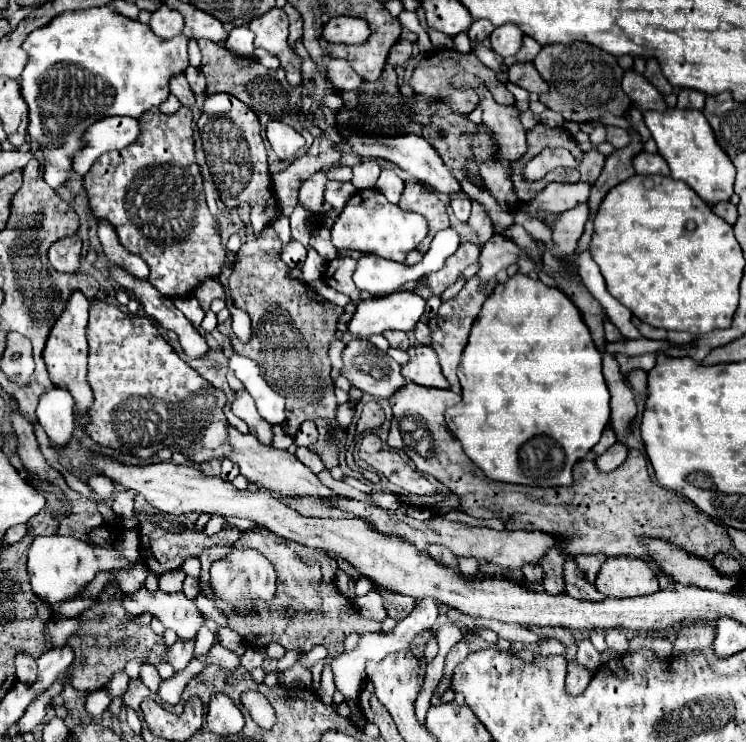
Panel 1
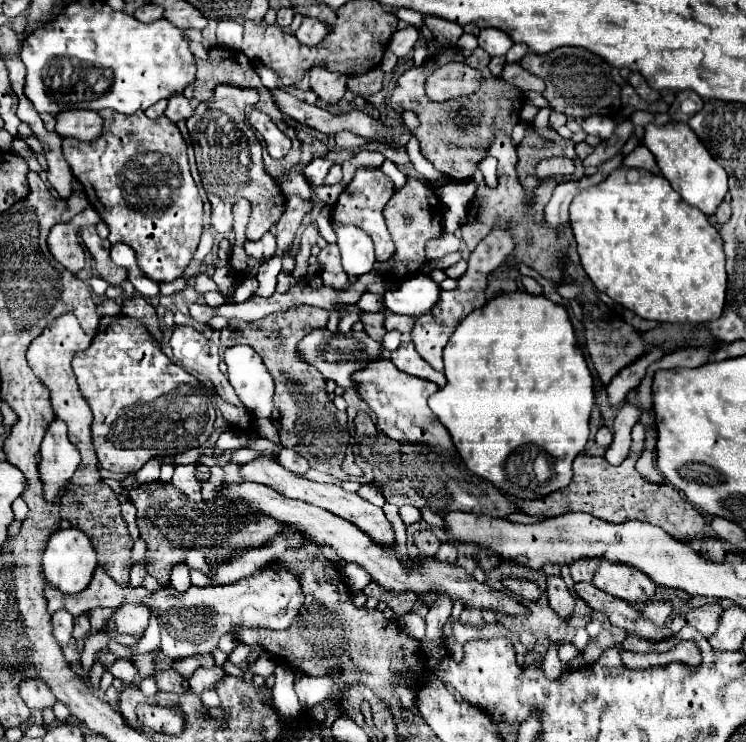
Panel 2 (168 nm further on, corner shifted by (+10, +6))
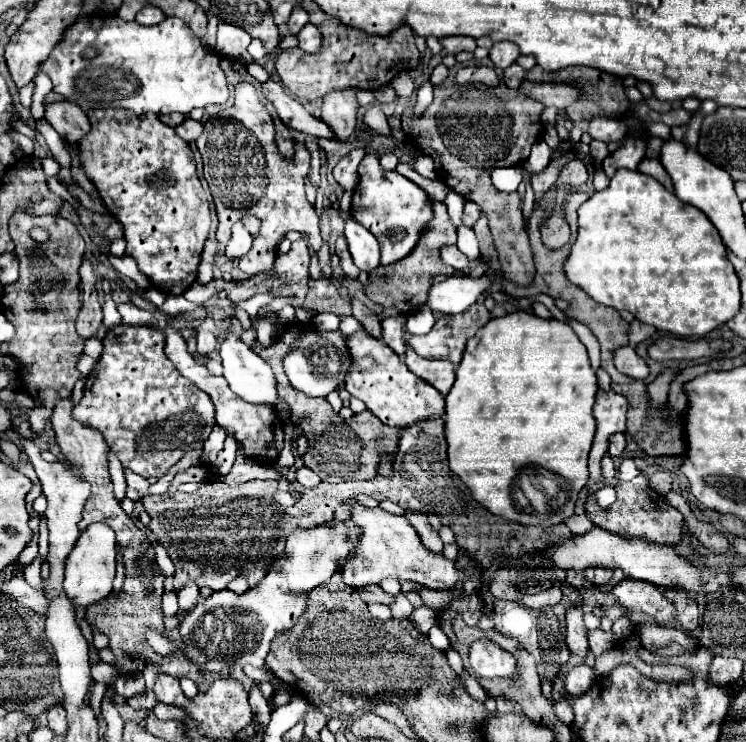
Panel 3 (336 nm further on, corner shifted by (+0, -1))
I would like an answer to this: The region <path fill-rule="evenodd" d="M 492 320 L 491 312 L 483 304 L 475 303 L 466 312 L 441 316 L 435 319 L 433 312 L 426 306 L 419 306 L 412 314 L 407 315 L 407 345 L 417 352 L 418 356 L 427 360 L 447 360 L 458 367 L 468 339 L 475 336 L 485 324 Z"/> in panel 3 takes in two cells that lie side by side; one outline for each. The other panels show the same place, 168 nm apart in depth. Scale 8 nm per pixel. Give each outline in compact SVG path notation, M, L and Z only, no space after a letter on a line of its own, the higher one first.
M475 303L470 308L467 308L466 312L441 316L441 318L436 320L430 332L426 334L407 336L407 345L413 348L420 357L426 358L427 360L451 361L451 364L454 364L456 368L462 359L468 339L471 339L471 337L475 336L475 333L483 329L483 326L488 324L489 320L492 320L491 312L483 304Z
M419 306L412 314L407 315L406 335L422 335L430 332L436 319L433 312L426 306Z

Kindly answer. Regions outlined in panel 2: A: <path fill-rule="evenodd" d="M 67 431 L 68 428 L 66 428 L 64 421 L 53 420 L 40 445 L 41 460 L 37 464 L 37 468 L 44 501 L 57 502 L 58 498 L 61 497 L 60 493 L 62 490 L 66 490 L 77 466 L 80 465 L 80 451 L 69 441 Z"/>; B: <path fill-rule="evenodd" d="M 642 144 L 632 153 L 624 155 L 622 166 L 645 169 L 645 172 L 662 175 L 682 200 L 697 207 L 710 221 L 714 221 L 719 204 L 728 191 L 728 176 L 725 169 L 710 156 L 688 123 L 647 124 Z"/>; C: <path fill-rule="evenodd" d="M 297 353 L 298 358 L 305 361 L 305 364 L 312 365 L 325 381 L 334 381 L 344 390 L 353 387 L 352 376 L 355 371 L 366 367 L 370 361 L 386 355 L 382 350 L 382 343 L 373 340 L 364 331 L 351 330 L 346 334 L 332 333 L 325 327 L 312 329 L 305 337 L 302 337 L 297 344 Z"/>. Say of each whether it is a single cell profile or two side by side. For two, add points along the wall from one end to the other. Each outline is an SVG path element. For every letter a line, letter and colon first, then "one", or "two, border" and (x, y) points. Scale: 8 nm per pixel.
A: one
B: two, border (642, 143), (654, 157), (660, 173)
C: one

